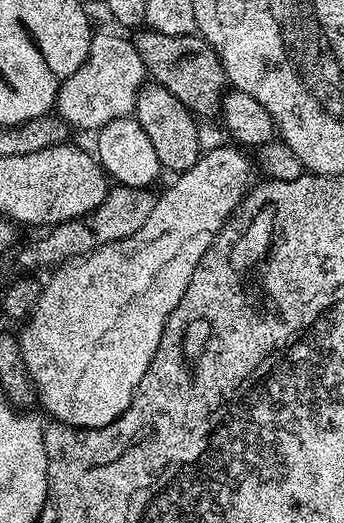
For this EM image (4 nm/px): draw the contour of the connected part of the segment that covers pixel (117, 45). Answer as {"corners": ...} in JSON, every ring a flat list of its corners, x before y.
{"corners":[[97,31,84,64,62,82,56,99,55,115,65,120,73,129,92,128,99,130,106,122,135,113,136,99,146,83,146,73,142,58,135,43,124,36,112,32]]}

